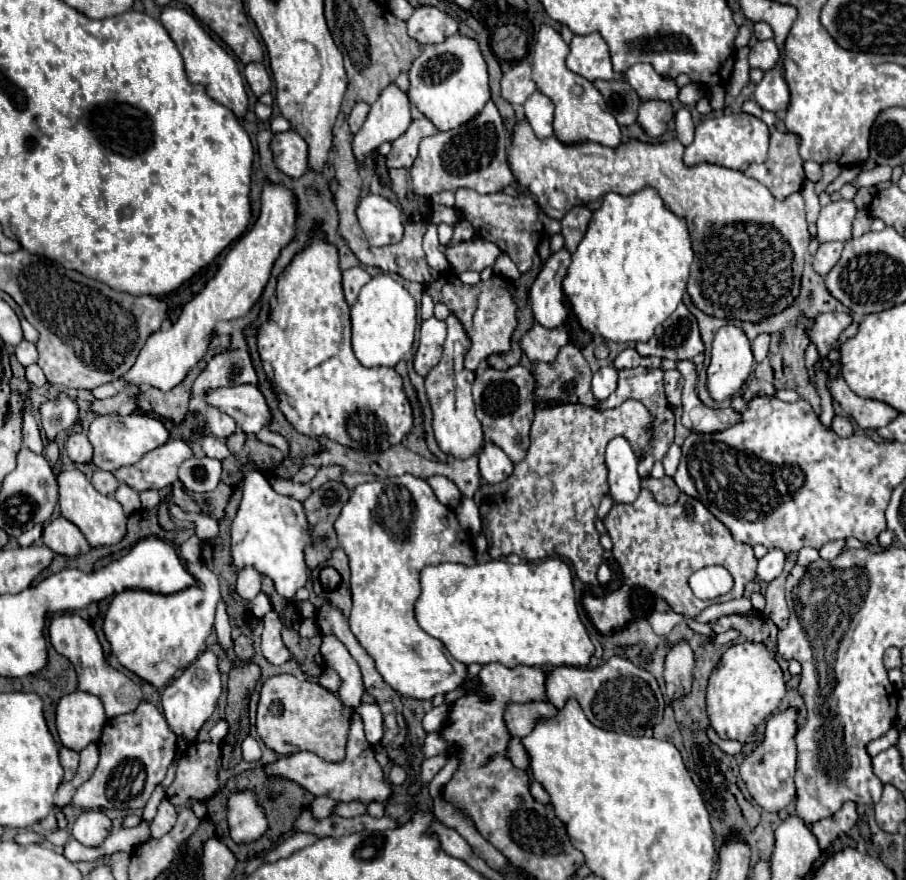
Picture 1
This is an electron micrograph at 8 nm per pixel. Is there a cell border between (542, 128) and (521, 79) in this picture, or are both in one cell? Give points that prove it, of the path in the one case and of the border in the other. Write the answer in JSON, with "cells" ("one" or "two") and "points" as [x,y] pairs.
{"cells":"two","points":[[525,118],[525,109],[523,109],[523,105],[525,105],[525,101],[527,101],[527,99],[533,93],[535,93],[535,91],[538,90]]}

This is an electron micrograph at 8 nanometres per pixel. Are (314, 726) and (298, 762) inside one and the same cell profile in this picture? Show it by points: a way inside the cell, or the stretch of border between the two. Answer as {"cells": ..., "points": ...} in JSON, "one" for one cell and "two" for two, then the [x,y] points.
{"cells":"two","points":[[279,756],[310,751],[331,763],[343,762],[346,757],[349,729],[354,712]]}

